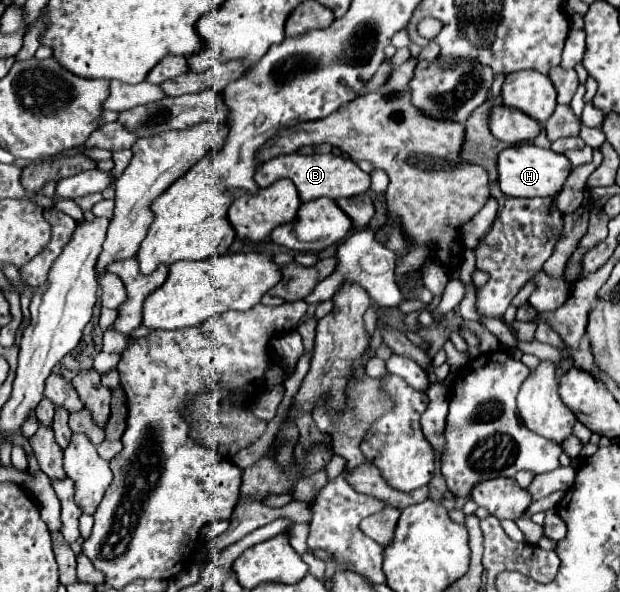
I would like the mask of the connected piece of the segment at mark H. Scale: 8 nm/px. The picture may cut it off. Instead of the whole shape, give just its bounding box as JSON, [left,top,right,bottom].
[497,143,571,197]

